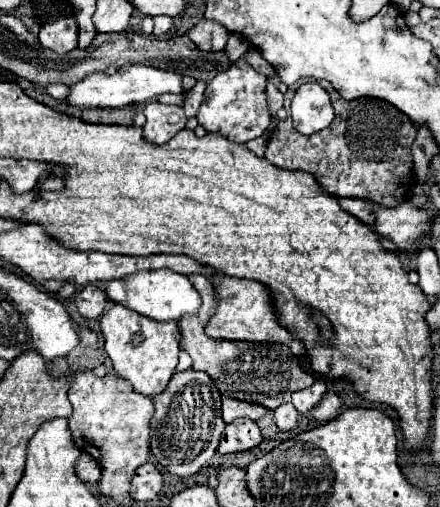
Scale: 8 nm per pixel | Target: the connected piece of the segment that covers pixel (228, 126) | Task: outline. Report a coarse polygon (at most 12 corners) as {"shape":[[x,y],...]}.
{"shape":[[243,58],[205,88],[197,120],[245,144],[267,132],[267,78]]}

